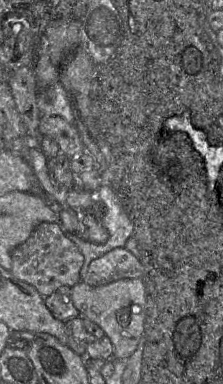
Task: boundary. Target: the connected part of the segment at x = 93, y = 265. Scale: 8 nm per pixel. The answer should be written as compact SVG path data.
M115 248L91 261L81 281L90 286L106 285L117 280L141 278L142 263L125 248Z

